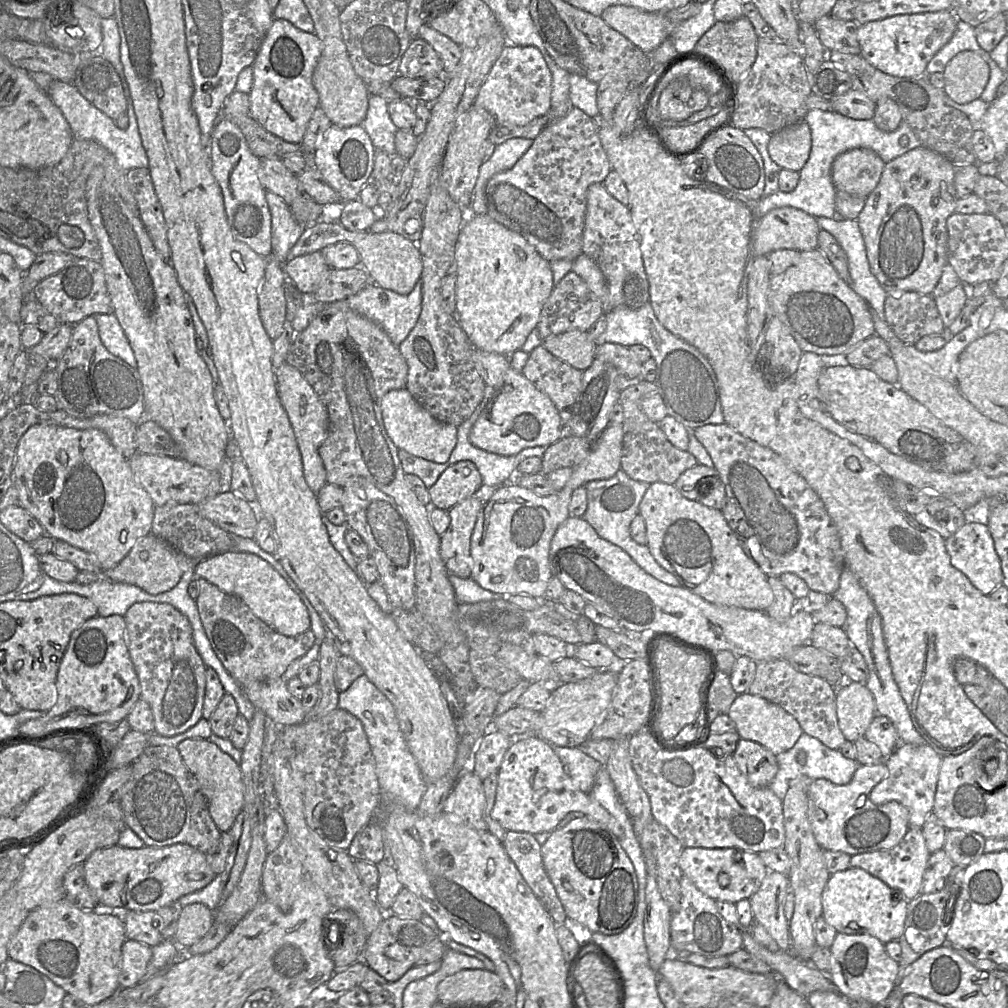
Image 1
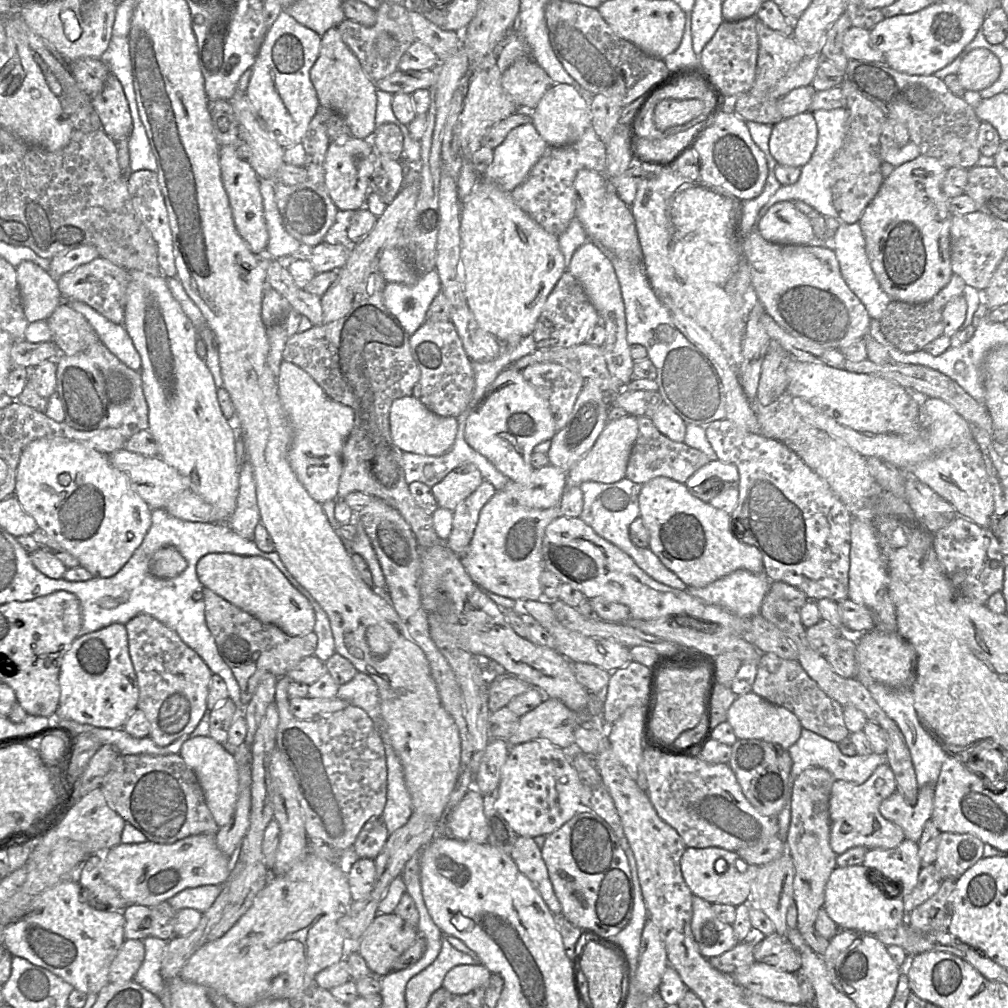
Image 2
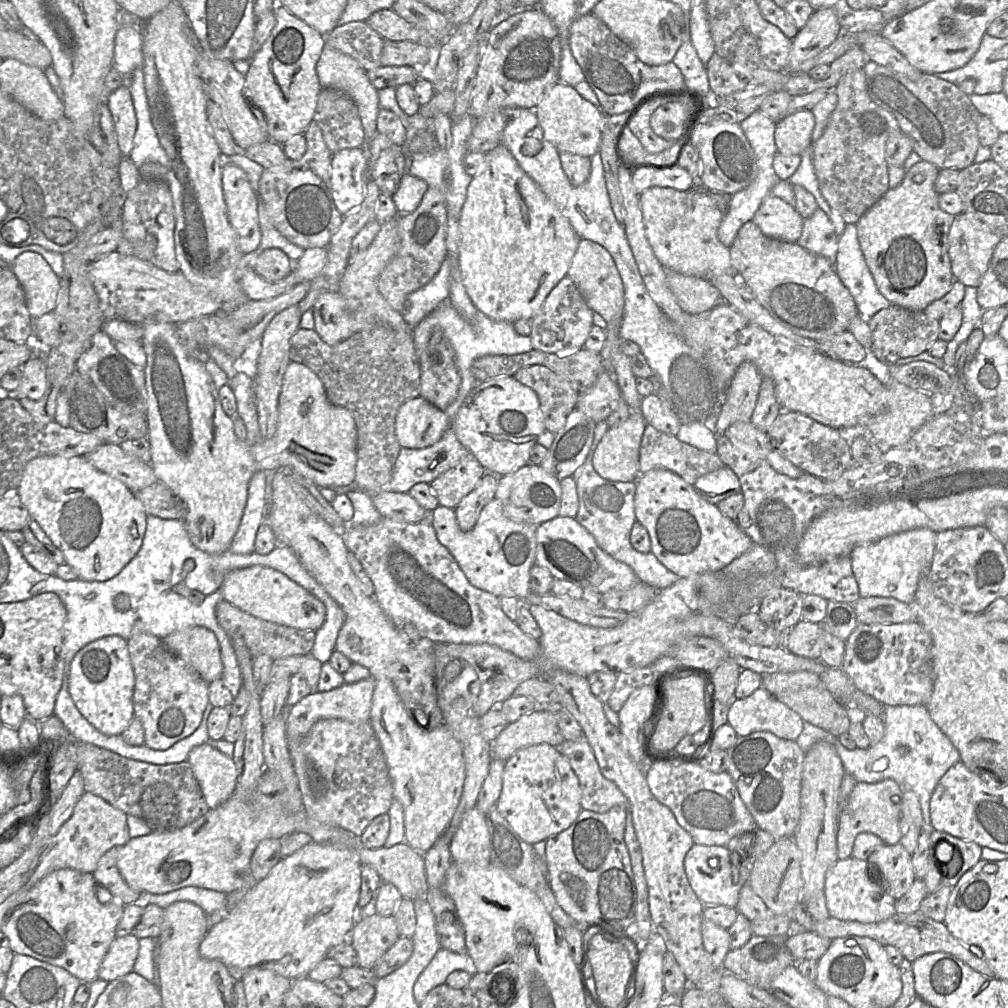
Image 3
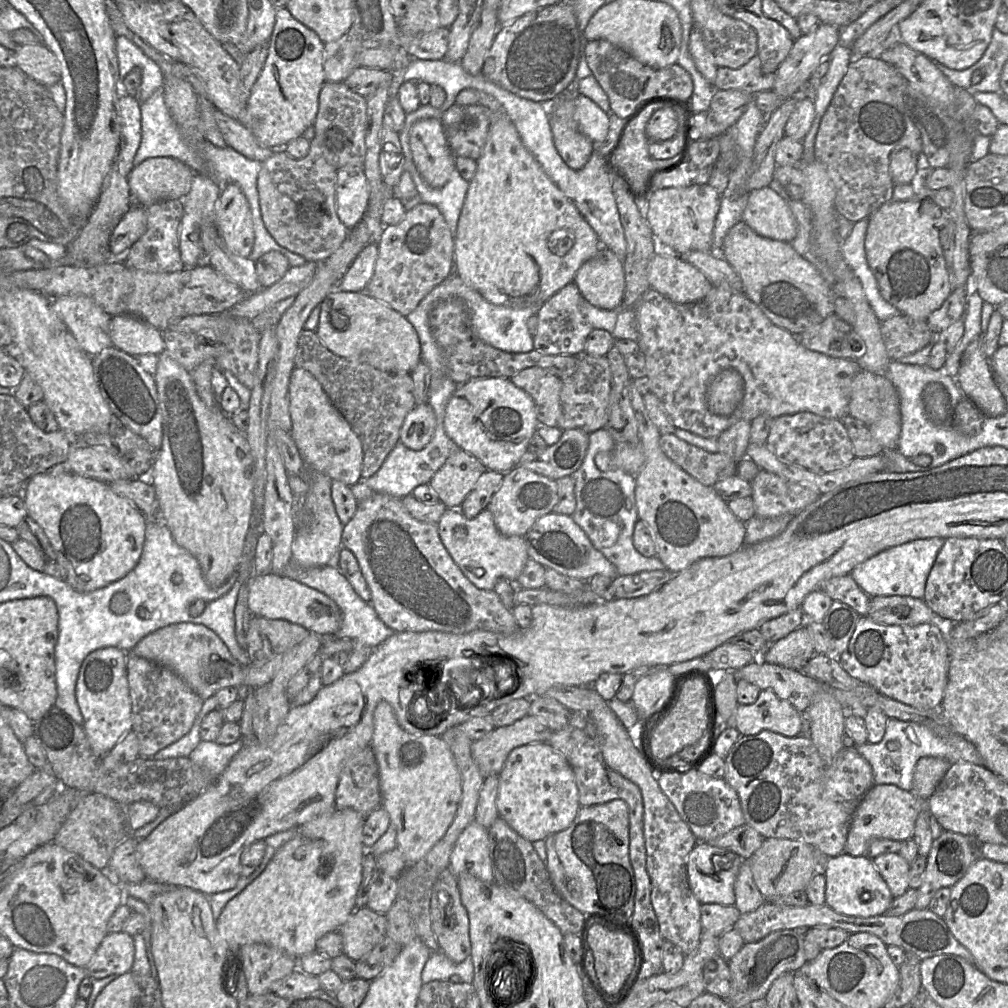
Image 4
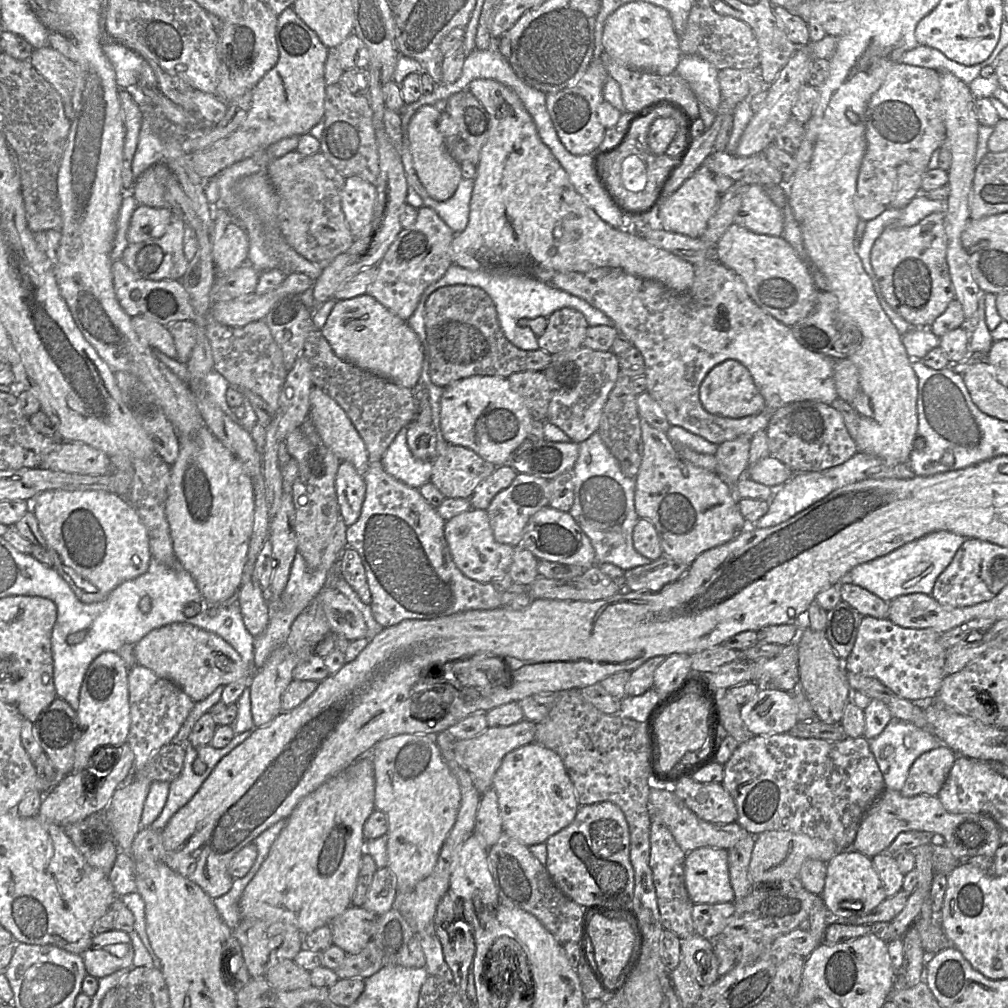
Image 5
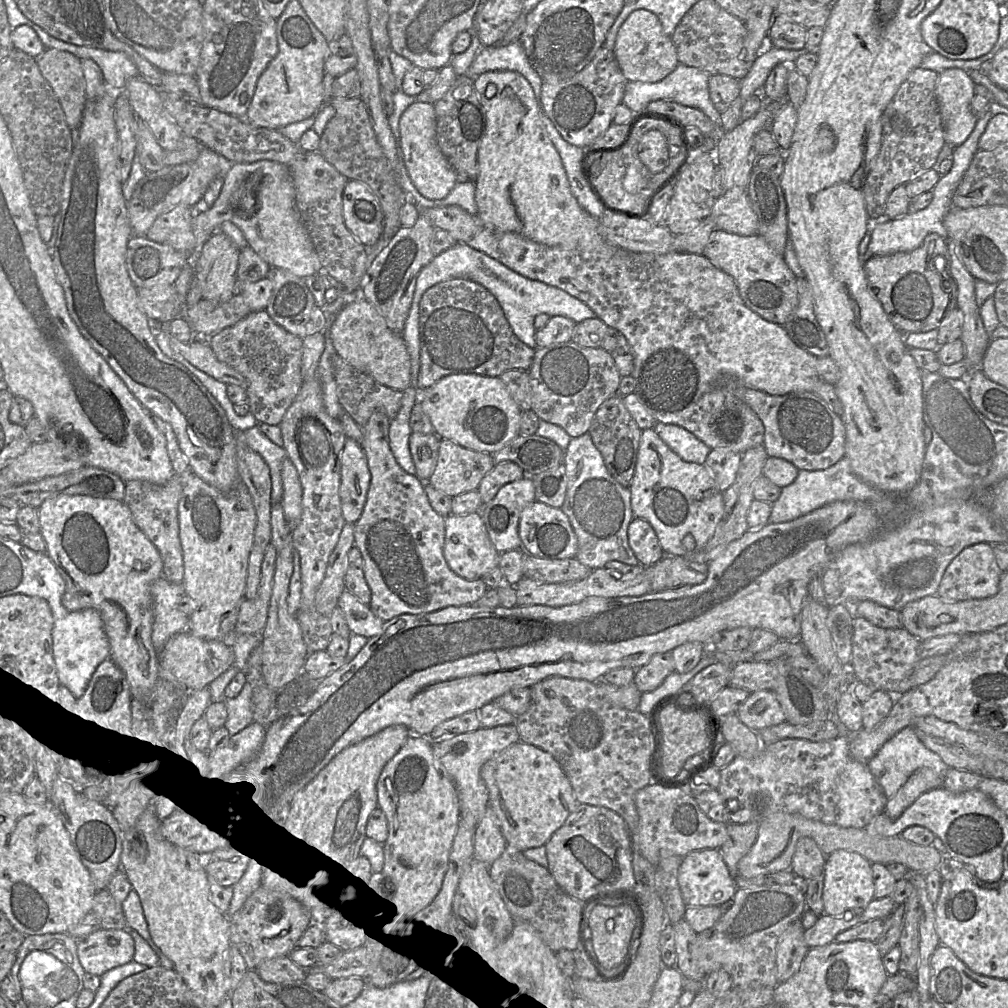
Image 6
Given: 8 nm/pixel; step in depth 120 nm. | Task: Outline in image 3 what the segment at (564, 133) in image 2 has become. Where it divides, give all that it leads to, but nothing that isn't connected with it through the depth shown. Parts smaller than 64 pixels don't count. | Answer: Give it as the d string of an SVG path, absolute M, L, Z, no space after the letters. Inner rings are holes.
M563 82L551 85L534 108L543 139L550 141L559 152L592 157L599 150L604 127L601 108L584 99L573 86Z

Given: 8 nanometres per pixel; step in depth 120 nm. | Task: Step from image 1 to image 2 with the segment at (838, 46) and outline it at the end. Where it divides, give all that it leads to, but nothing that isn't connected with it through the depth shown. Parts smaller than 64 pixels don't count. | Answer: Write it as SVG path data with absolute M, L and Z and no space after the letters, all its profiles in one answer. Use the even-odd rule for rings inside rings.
M851 26L844 34L842 50L849 60L884 62L884 55L871 43L868 29Z

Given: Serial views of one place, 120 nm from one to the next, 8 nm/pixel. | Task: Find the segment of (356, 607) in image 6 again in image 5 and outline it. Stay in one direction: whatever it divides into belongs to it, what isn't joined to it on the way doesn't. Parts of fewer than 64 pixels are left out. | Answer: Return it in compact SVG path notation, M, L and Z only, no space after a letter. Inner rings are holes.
M323 588L314 599L322 604L330 634L342 635L350 642L366 637L364 618L345 595L333 588Z

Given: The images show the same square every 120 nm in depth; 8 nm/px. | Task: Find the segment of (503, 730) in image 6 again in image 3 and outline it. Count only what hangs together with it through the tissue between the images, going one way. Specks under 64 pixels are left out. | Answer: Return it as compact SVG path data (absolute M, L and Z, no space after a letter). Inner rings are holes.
M537 707L509 723L496 739L490 741L491 760L506 761L517 750L534 744L547 743L557 748L564 740L553 710Z

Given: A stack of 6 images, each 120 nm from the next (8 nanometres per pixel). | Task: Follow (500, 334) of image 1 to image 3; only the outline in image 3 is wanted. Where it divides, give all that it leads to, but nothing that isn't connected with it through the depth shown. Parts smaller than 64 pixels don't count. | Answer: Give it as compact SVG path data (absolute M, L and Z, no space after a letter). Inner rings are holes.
M501 143L485 153L482 169L468 185L459 231L459 269L467 295L476 309L490 319L511 323L536 316L551 290L567 275L580 241L567 217Z

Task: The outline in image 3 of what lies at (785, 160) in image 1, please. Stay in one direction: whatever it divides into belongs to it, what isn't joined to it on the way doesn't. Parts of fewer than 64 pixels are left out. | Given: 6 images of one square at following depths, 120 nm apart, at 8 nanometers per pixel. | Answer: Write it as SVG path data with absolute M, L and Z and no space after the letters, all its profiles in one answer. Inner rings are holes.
M812 110L798 111L776 122L775 144L783 155L801 155L809 146L815 126Z

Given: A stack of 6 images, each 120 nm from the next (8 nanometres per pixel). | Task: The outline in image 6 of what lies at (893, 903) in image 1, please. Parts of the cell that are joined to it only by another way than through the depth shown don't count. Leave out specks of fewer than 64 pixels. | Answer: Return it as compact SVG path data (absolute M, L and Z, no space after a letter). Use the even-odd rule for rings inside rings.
M840 849L826 856L823 881L824 914L842 916L862 911L875 899L872 863L856 852Z

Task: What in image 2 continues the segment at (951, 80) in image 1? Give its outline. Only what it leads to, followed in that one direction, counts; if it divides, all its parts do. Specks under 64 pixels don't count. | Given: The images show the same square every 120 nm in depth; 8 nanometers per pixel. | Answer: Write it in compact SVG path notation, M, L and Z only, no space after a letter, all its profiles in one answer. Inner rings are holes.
M976 48L963 57L956 75L965 91L980 92L996 81L1000 71L999 59L994 54Z

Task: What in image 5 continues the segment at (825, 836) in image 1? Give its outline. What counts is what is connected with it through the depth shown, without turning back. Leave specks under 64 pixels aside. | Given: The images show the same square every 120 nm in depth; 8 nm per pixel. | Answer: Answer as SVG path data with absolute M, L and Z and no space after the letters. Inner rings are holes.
M886 788L863 816L852 848L874 858L887 851L900 833L907 831L942 835L945 845L959 860L977 856L992 858L1001 846L1002 829L990 816L978 813L953 814L943 807L938 796L905 797L899 791Z

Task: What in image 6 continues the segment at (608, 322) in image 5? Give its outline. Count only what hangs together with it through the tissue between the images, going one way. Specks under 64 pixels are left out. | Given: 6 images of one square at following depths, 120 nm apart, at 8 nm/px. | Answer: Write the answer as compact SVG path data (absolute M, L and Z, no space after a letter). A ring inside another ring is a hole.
M455 243L421 269L417 276L416 287L408 317L402 332L411 361L411 385L417 386L420 370L420 301L427 289L454 278L469 279L488 289L498 300L515 335L527 346L538 348L535 341L536 329L534 319L539 314L565 316L575 323L597 317L594 311L584 302L568 294L566 291L546 283L526 278L511 270L498 260L463 243Z

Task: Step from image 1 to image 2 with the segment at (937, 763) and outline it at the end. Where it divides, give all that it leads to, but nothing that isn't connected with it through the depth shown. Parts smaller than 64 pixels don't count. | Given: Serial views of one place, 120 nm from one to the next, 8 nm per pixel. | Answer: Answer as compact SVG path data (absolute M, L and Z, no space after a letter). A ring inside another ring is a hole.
M925 785L919 788L917 801L914 805L909 804L899 791L895 791L888 798L884 799L880 804L881 814L894 824L898 825L904 832L907 839L919 843L926 822L932 818L934 809L935 785Z

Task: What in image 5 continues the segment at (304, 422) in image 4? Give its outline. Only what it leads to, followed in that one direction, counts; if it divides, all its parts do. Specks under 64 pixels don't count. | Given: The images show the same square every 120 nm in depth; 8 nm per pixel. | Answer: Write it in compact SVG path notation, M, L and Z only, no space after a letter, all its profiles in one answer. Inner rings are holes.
M316 386L310 392L309 418L324 445L341 462L351 463L359 474L364 475L369 461L362 438L345 411Z

